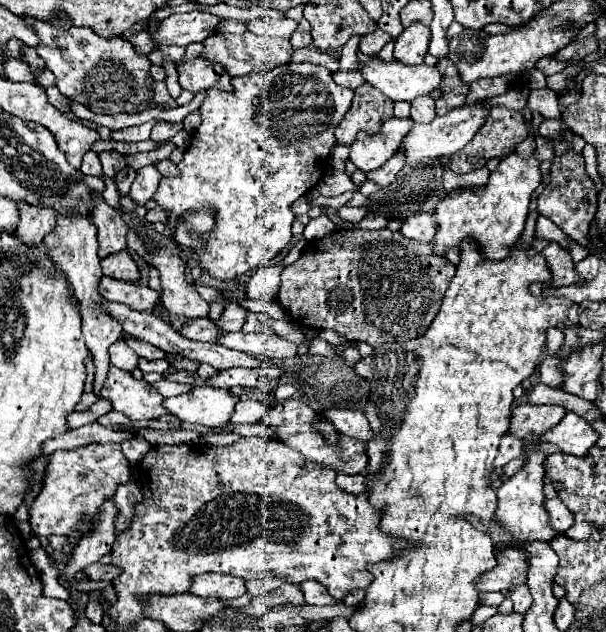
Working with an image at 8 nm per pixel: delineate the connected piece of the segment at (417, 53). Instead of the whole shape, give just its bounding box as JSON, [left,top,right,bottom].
[394,22,430,64]

